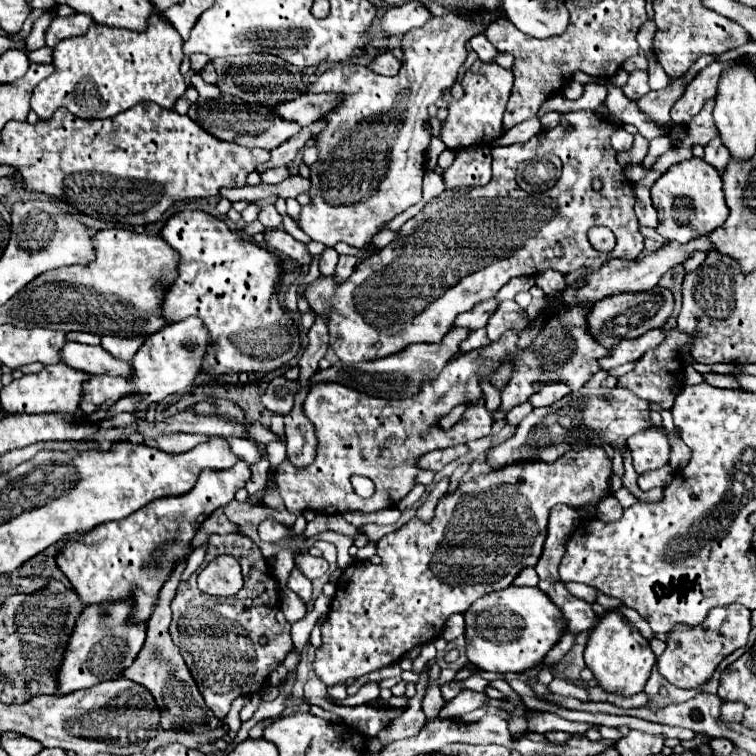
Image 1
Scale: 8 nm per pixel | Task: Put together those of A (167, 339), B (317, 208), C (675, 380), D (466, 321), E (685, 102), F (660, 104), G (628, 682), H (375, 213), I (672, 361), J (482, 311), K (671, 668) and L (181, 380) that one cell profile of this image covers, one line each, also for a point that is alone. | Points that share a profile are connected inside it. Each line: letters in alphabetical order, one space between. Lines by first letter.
A L
B H
C I
D J
E
F
G
K

